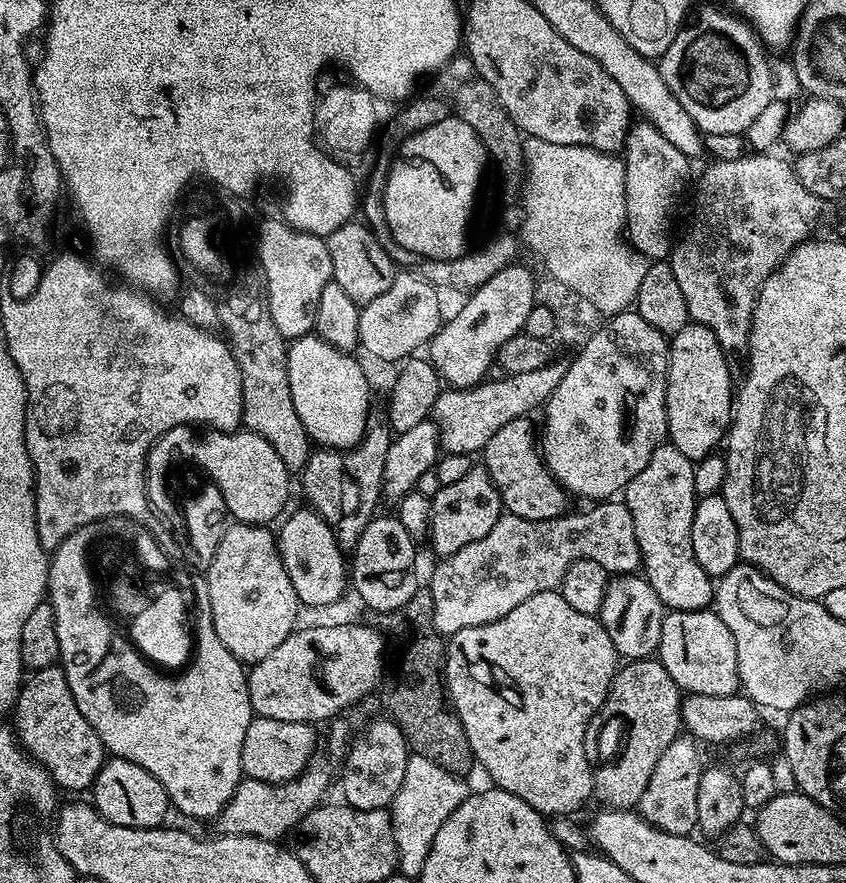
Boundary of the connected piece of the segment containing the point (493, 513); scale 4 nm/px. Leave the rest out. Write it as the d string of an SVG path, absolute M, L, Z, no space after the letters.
M474 466L459 482L443 485L438 494L431 497L432 526L430 529L430 545L437 552L437 557L445 558L458 554L462 546L470 546L470 542L478 542L478 538L486 538L490 530L494 530L494 522L498 522L504 512L504 503L500 500L498 490L490 478L490 474L482 466Z

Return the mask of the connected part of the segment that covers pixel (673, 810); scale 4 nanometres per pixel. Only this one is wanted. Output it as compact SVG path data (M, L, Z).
M681 734L662 750L662 758L654 765L654 774L650 774L650 783L646 794L642 794L638 805L640 817L653 824L666 834L692 836L697 831L698 822L698 778L702 771L700 764L701 745L690 735Z

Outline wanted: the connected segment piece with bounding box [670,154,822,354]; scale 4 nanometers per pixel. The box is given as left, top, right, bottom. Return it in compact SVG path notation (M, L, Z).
M745 154L738 160L716 160L696 184L696 205L692 208L692 225L684 237L675 241L670 263L678 286L686 297L686 310L691 323L714 330L714 338L726 354L743 353L748 346L752 315L760 287L775 268L809 239L808 220L820 216L822 202L798 178L795 167L773 154Z

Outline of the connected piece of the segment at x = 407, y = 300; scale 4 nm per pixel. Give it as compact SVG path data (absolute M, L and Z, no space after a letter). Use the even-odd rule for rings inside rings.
M401 271L390 282L390 286L379 298L374 298L374 302L366 302L360 310L358 318L358 338L360 339L359 347L365 348L370 355L376 360L396 360L403 362L409 358L415 357L420 347L431 345L432 339L435 338L440 330L442 315L440 316L440 297L441 293L430 282L424 281L415 271Z

